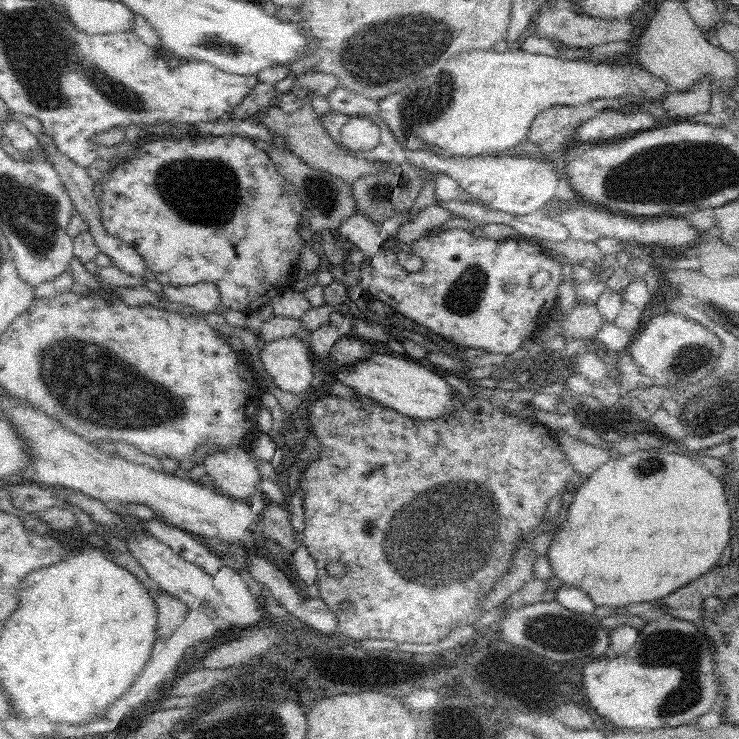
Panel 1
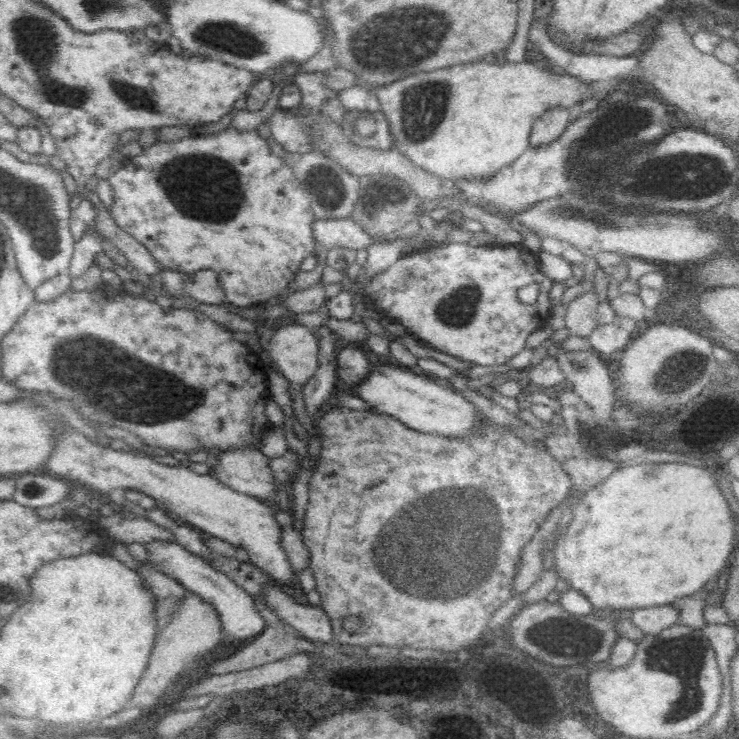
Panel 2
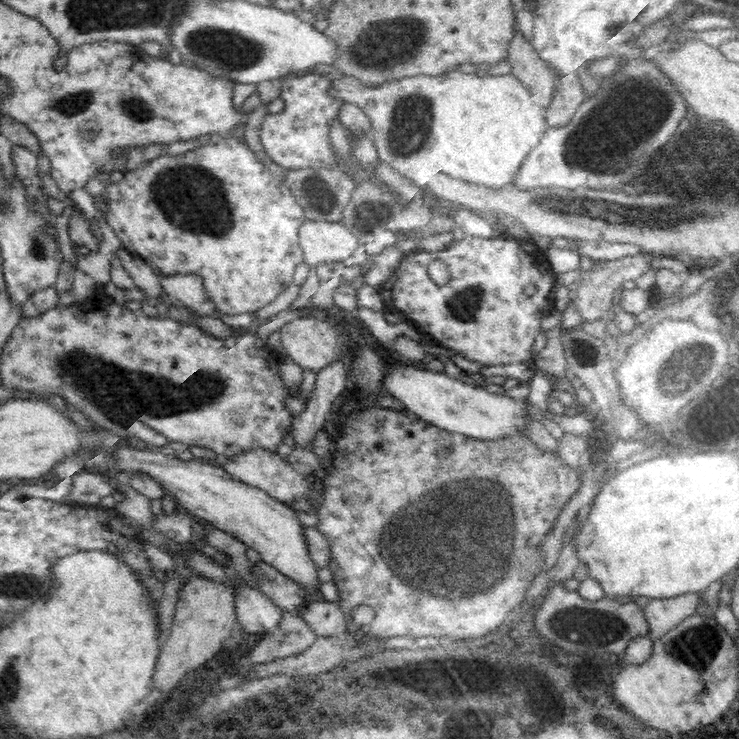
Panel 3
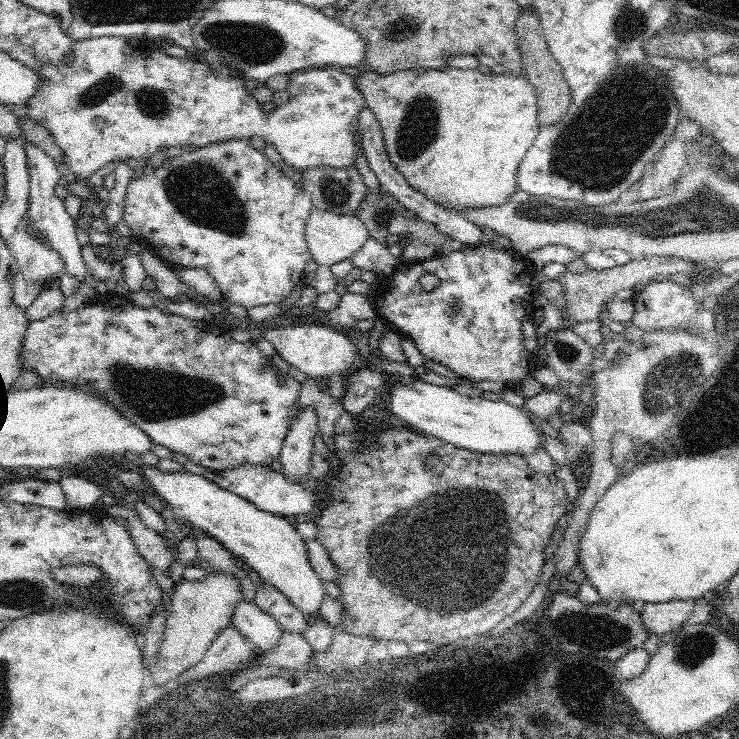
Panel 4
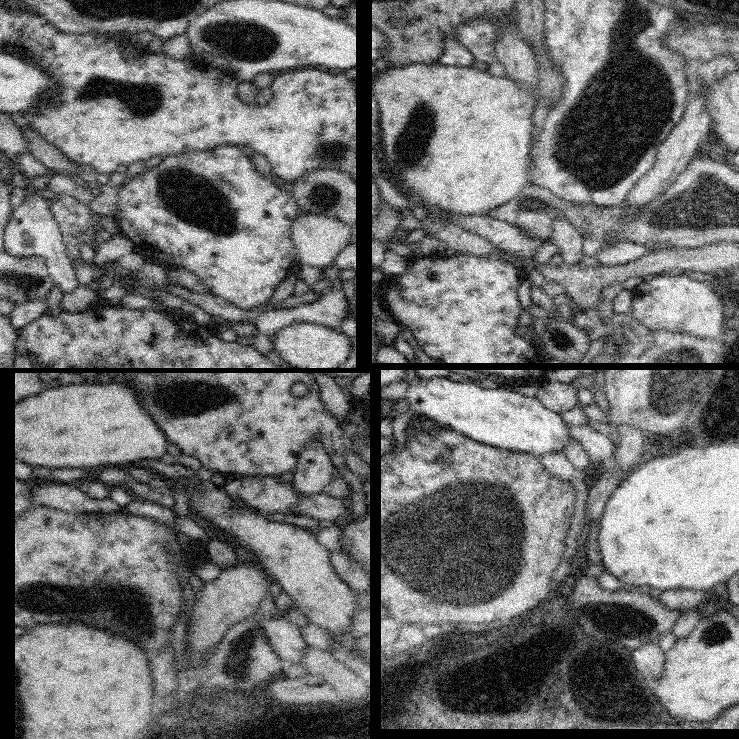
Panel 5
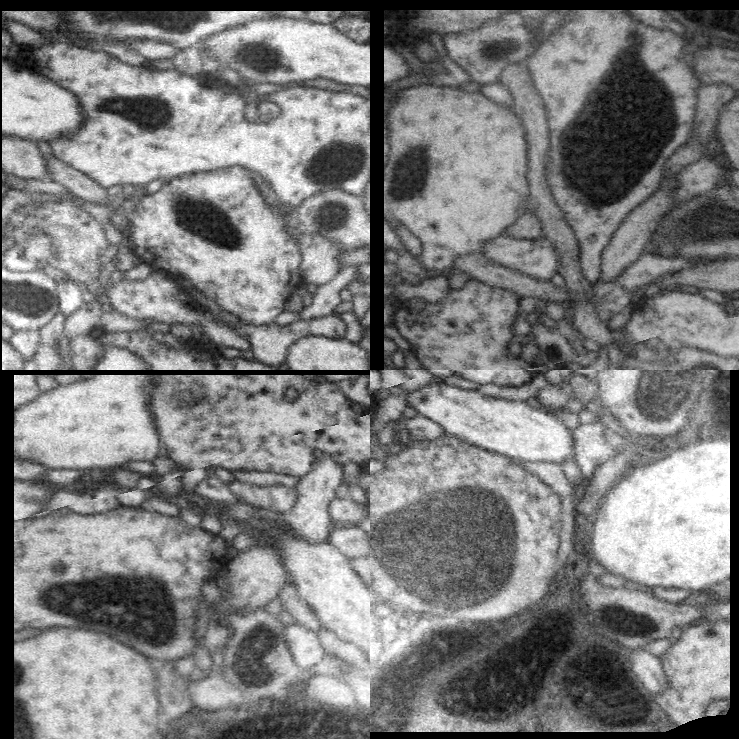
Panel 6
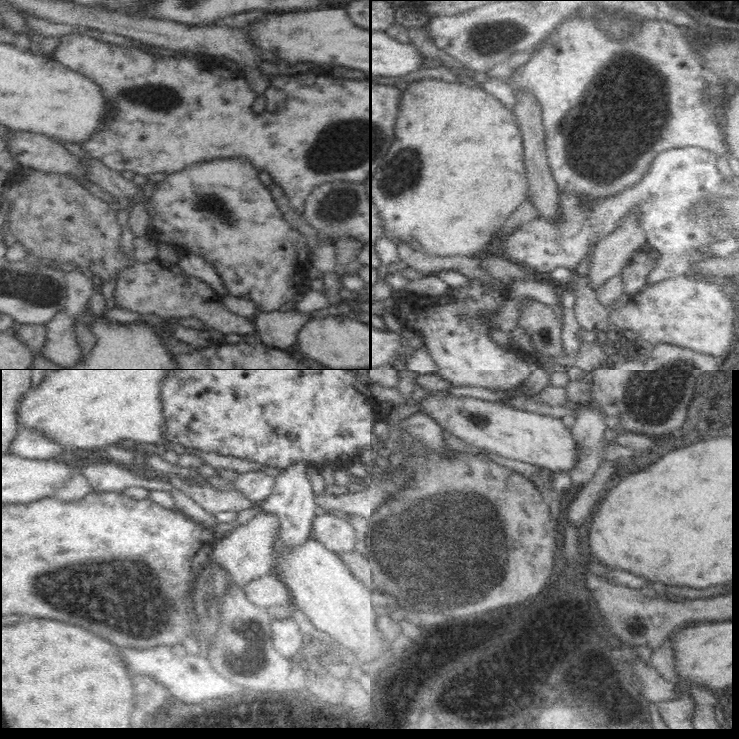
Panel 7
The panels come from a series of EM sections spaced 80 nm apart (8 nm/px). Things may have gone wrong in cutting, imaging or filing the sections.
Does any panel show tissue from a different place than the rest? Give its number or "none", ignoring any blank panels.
none

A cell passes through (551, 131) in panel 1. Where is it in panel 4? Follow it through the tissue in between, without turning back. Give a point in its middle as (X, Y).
(554, 95)

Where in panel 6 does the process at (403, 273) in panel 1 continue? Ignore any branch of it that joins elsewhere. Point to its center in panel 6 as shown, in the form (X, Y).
(463, 340)

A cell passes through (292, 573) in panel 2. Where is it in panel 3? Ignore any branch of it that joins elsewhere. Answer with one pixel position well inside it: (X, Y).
(257, 519)

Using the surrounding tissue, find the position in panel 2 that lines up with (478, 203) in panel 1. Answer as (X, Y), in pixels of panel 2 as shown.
(474, 211)

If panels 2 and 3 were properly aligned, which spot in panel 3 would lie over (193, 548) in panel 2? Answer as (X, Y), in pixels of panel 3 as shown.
(203, 540)

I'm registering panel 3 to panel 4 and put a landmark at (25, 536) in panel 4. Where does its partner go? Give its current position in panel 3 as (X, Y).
(35, 528)

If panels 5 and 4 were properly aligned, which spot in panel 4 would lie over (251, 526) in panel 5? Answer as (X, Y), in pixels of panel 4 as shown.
(237, 523)

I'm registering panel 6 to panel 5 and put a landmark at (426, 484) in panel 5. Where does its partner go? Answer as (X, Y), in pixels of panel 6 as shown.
(416, 484)

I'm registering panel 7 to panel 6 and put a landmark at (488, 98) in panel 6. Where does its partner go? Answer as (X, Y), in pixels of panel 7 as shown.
(486, 87)

